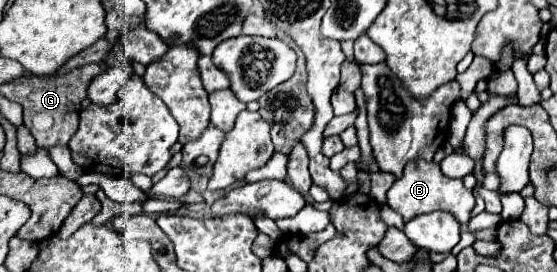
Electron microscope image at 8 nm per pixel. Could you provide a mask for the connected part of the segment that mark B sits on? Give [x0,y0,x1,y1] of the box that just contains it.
[387,160,475,224]

